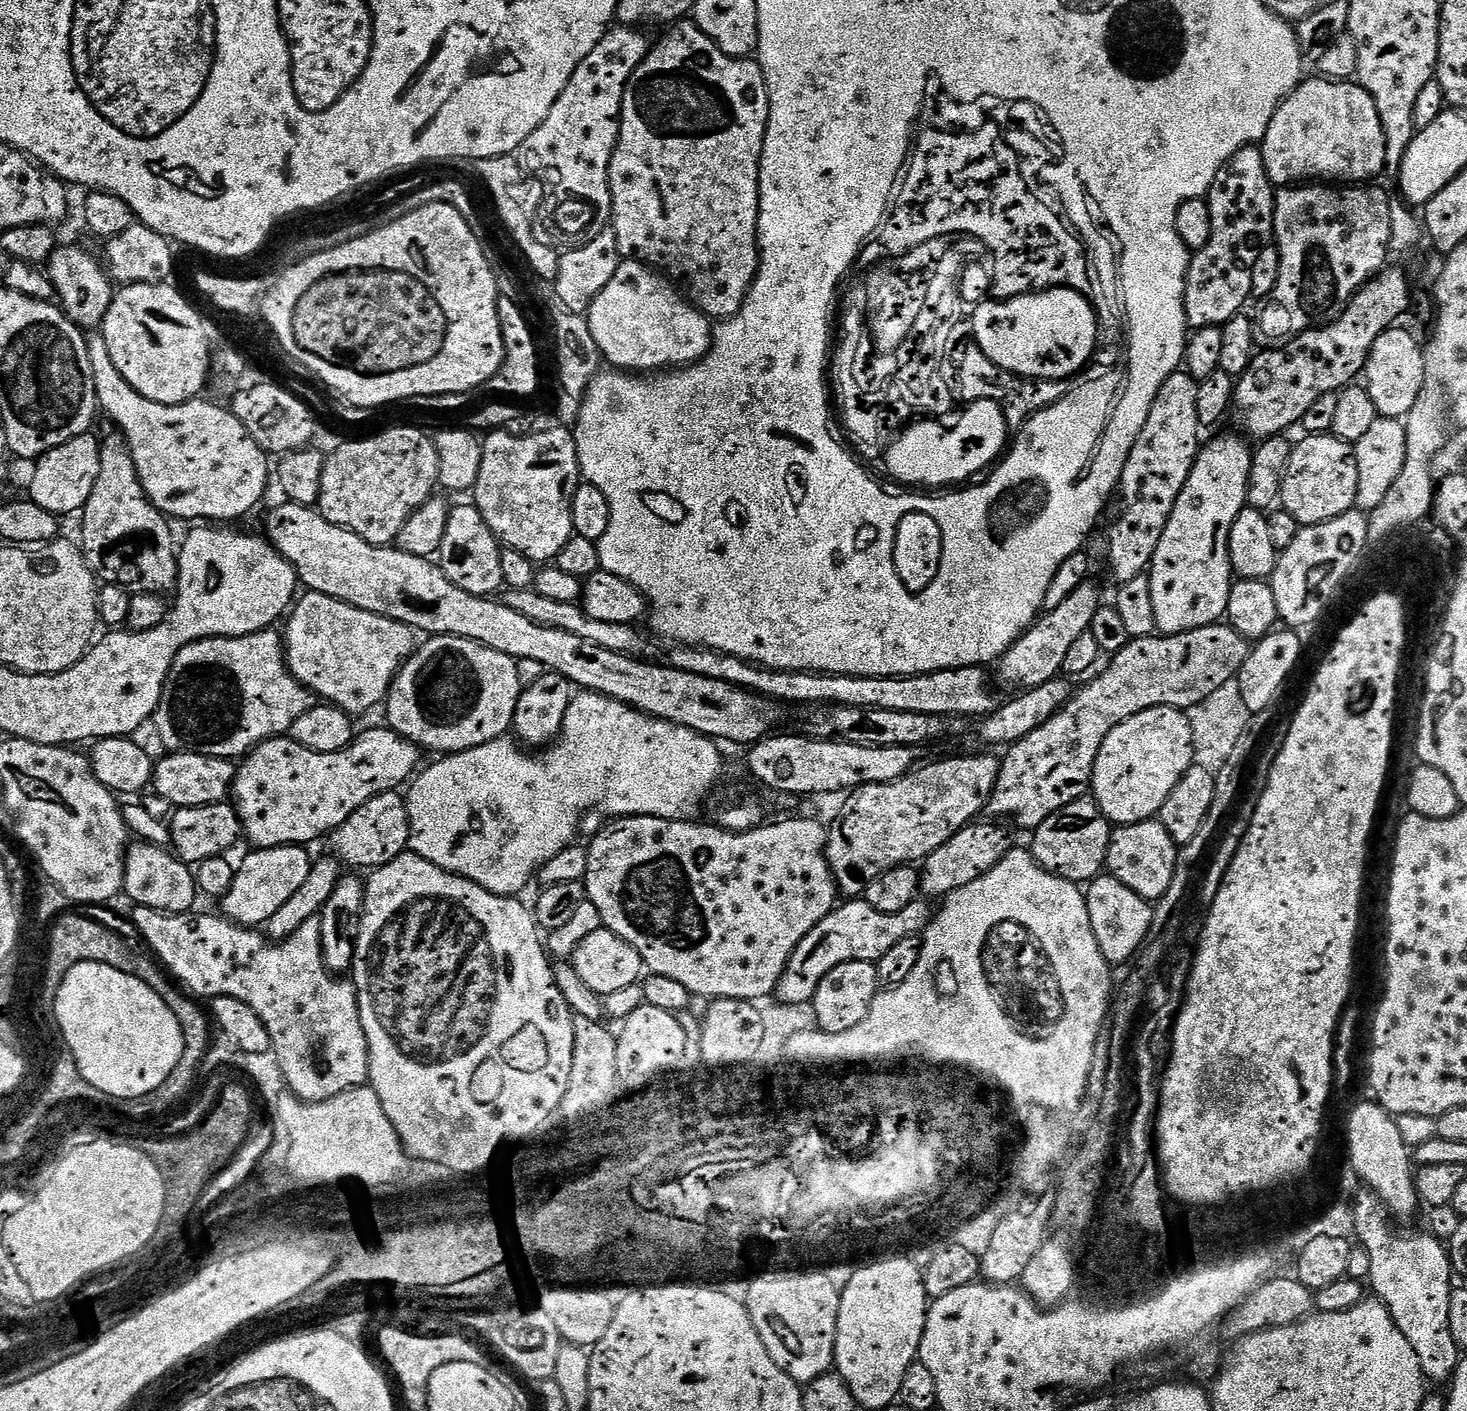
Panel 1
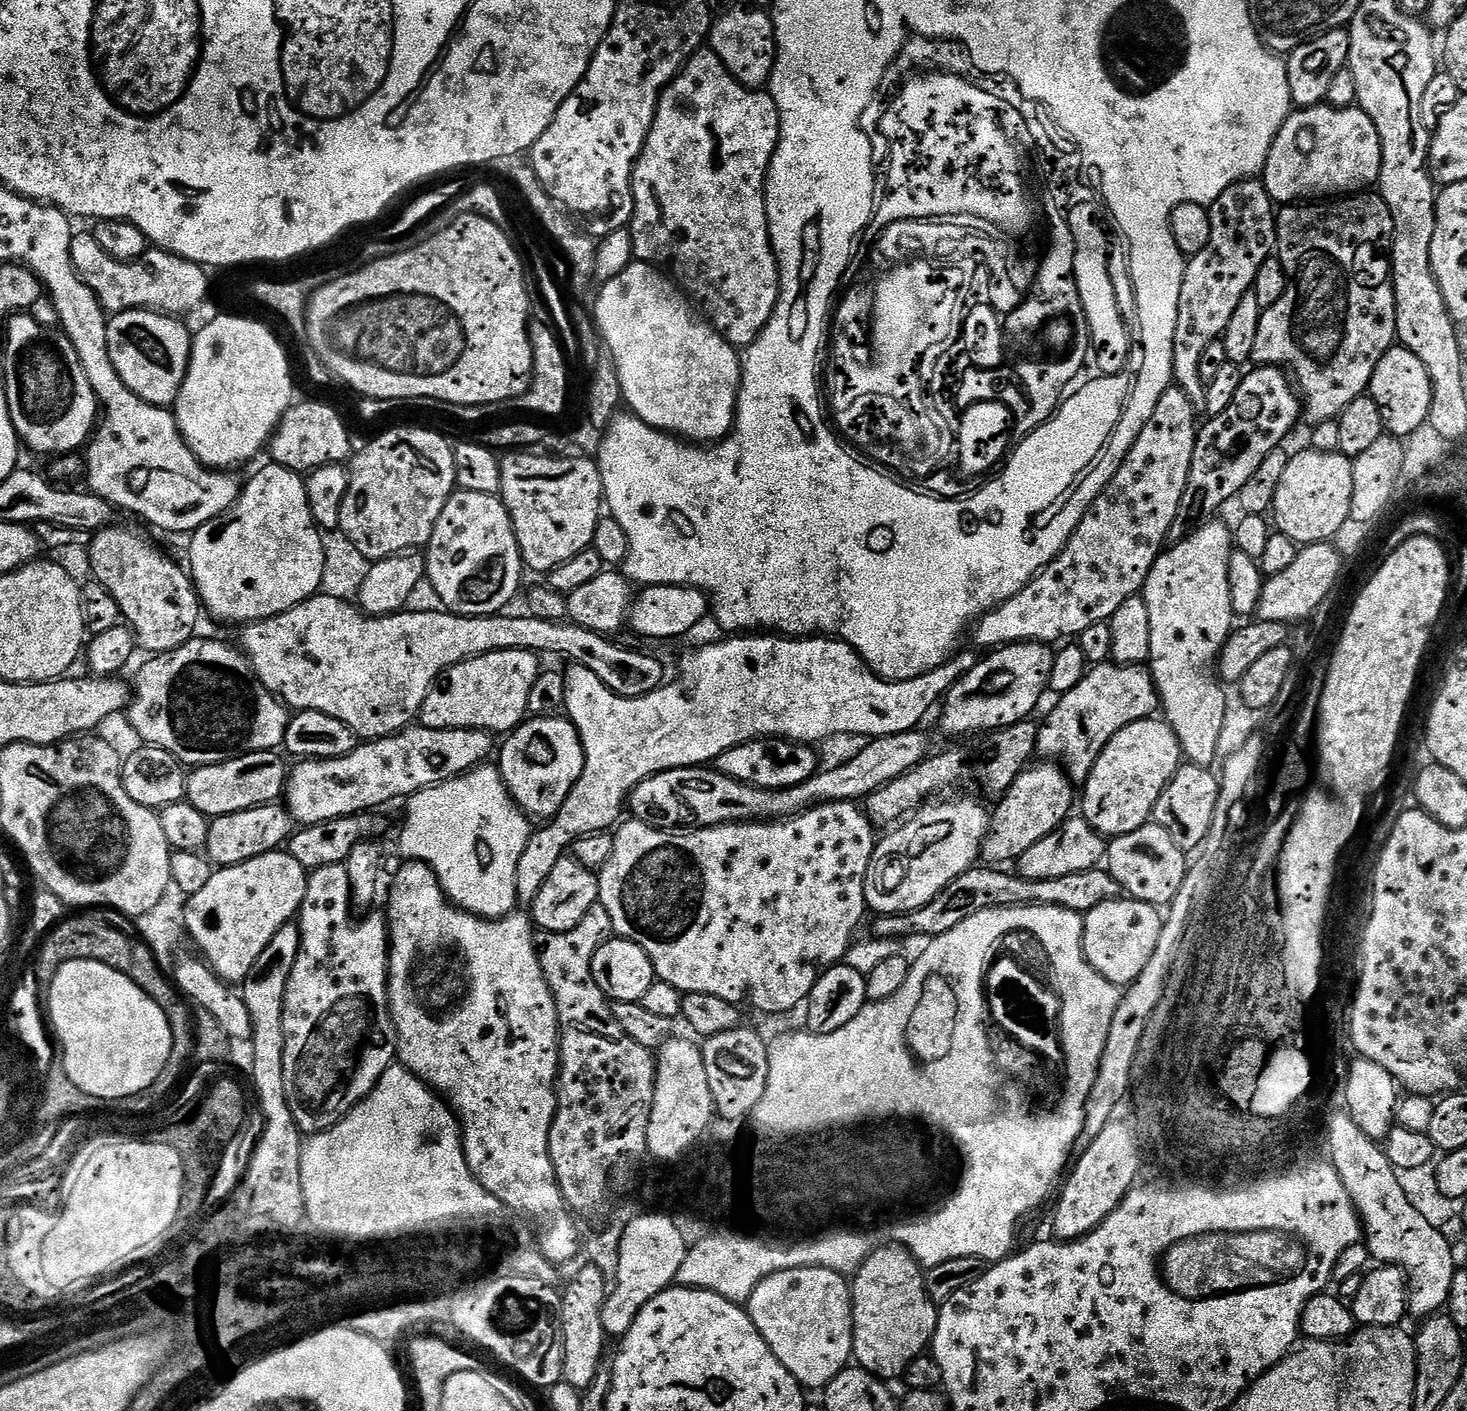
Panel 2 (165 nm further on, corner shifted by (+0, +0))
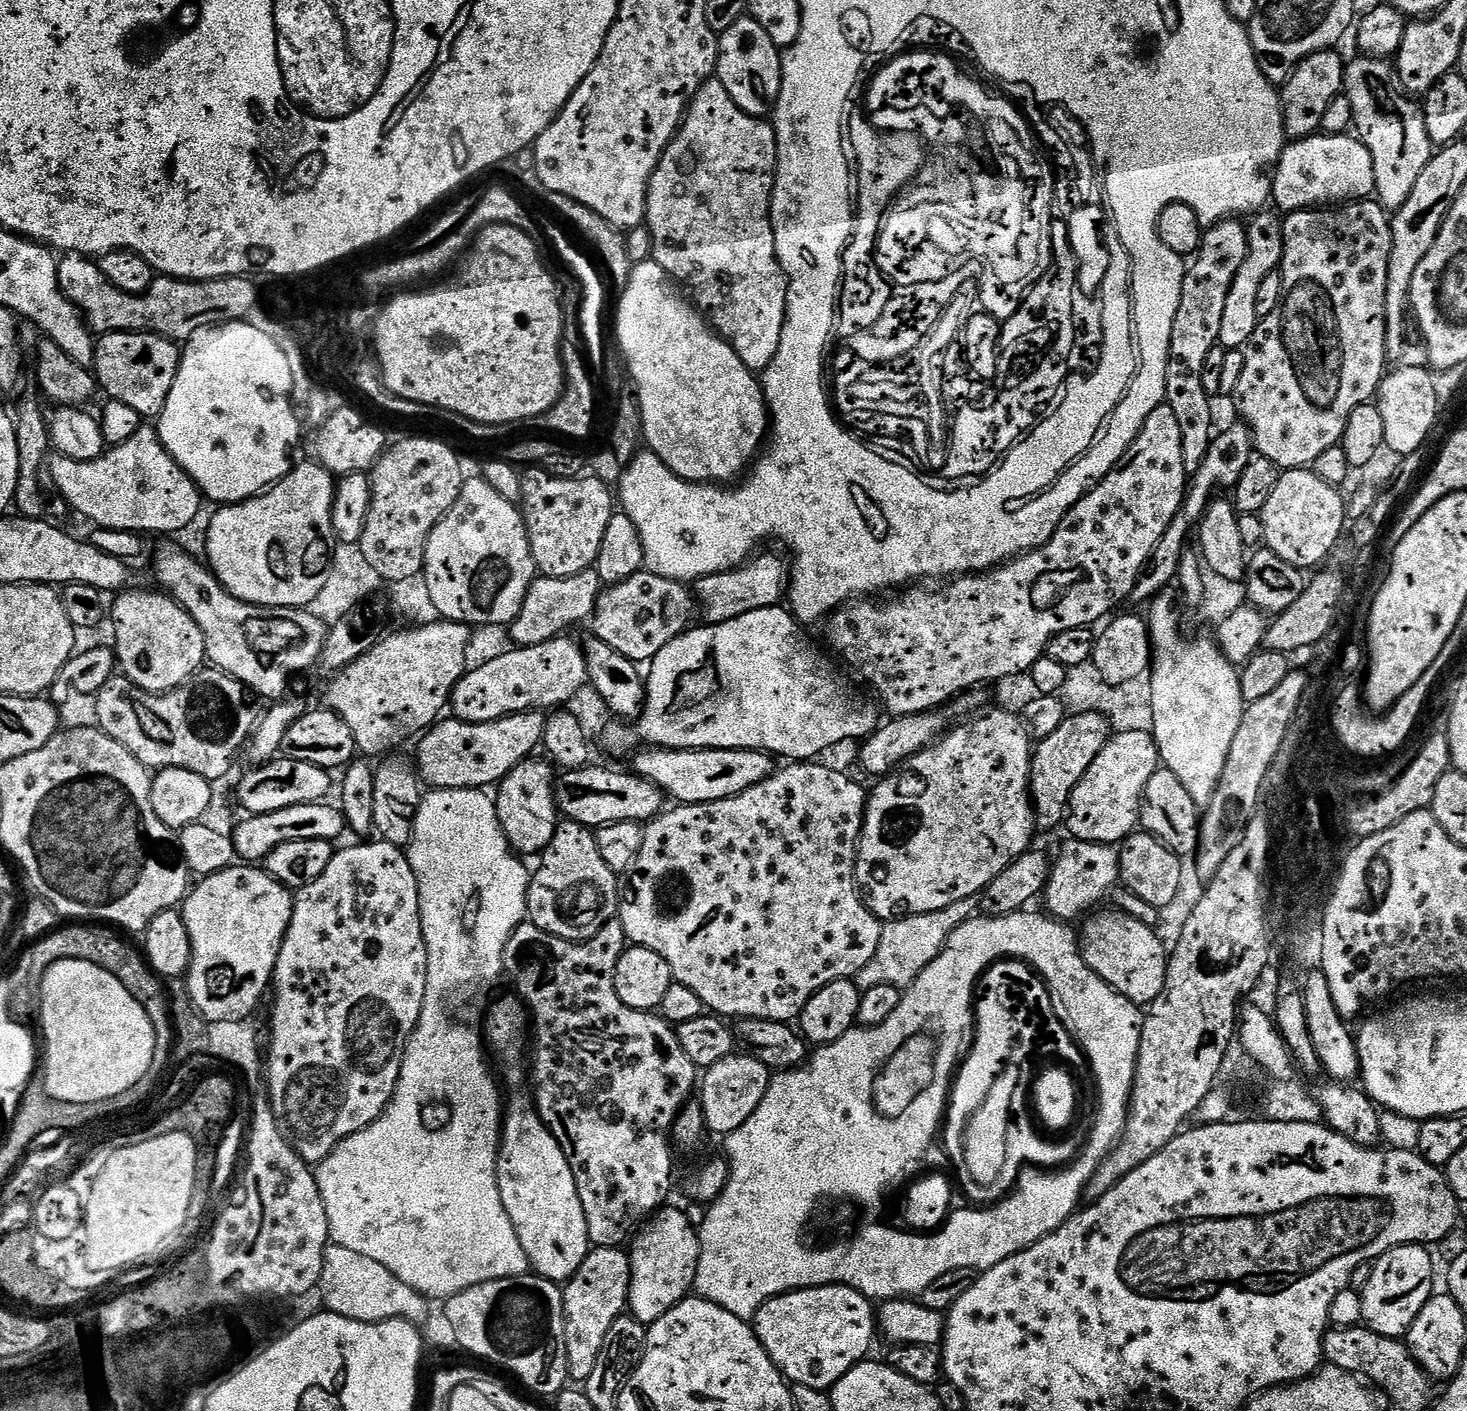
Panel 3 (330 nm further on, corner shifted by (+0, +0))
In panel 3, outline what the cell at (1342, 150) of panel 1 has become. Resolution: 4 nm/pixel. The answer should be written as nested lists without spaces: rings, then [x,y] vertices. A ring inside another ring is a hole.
[[[1317,134],[1291,141],[1274,172],[1271,199],[1281,213],[1316,210],[1321,206],[1339,206],[1345,202],[1367,200],[1375,193],[1374,158],[1355,135]]]

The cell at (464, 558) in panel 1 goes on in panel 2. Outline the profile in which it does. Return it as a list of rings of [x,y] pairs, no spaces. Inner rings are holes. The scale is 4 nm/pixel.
[[[457,490],[452,493],[438,522],[434,534],[426,546],[426,580],[436,591],[447,611],[457,616],[494,616],[505,611],[504,608],[516,596],[520,588],[520,572],[525,571],[524,561],[520,559],[520,547],[514,534],[514,526],[503,500],[496,494],[478,494]]]

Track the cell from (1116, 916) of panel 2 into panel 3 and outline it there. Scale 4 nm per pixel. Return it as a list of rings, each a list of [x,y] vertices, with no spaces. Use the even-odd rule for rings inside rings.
[[[1097,911],[1083,921],[1082,951],[1088,968],[1097,972],[1115,992],[1133,1000],[1138,1006],[1150,1006],[1166,990],[1169,953],[1156,937],[1151,923],[1141,918],[1130,918],[1124,912]]]

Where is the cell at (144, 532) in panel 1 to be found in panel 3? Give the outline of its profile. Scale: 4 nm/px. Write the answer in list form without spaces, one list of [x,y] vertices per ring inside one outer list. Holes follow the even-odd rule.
[[[129,587],[110,604],[110,624],[116,631],[114,651],[118,668],[144,692],[169,692],[180,688],[205,667],[204,639],[198,622],[186,614],[177,600],[163,591],[147,592]]]

